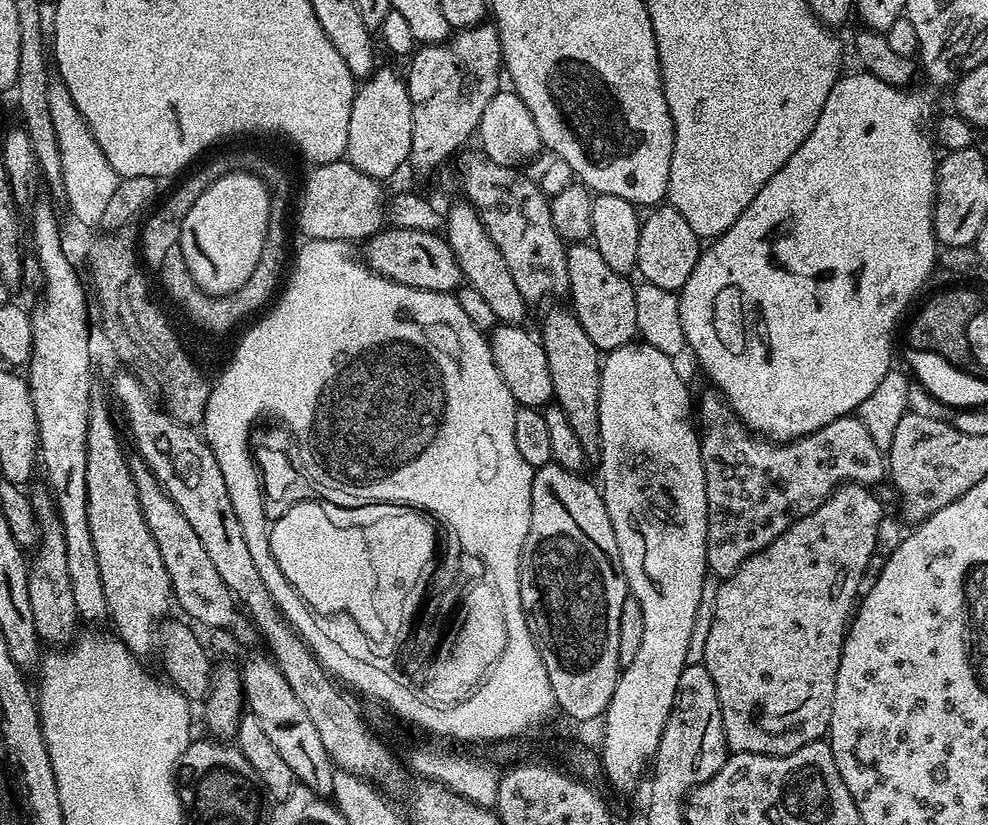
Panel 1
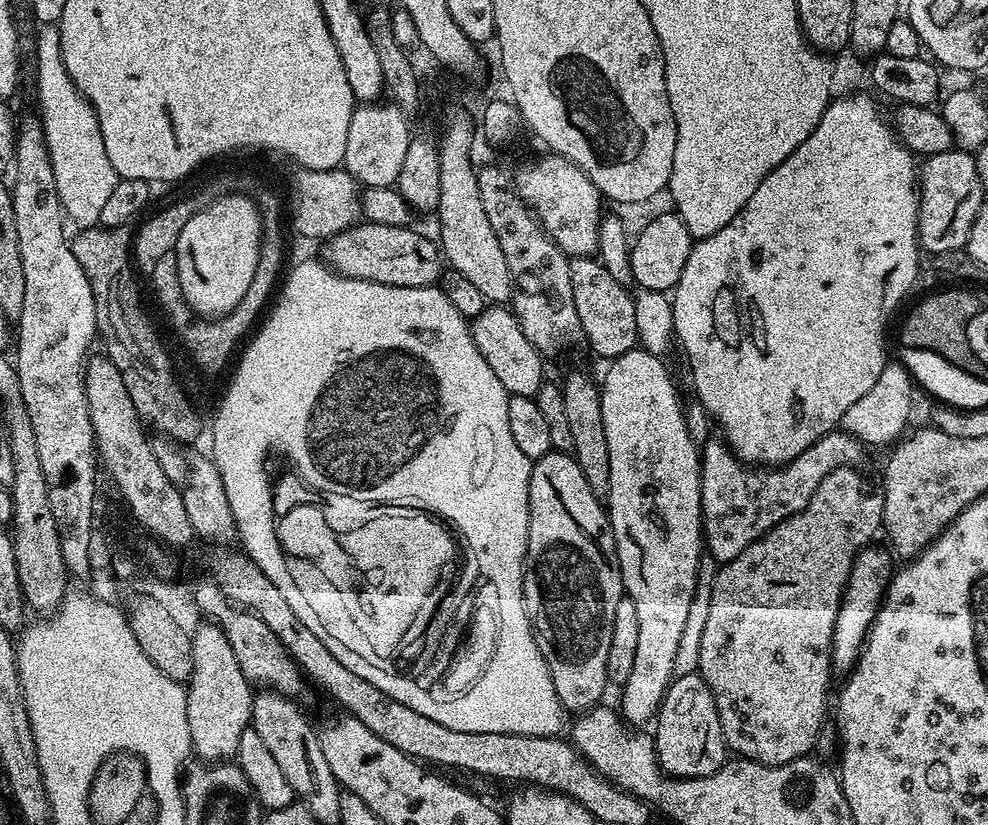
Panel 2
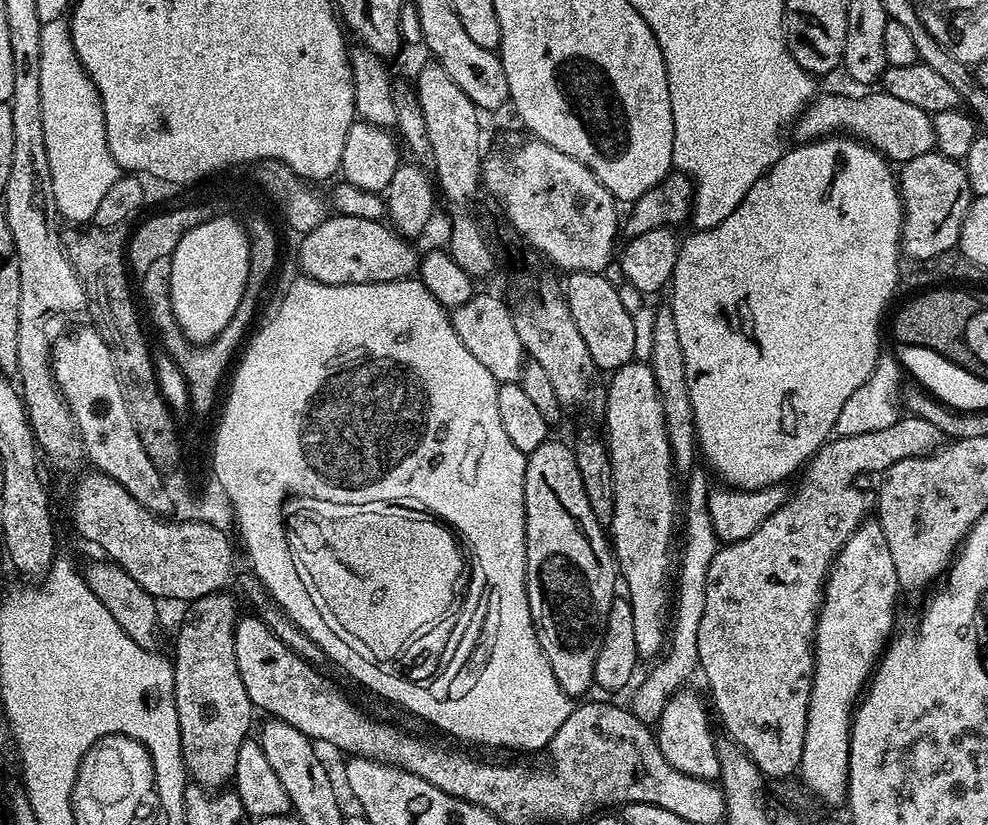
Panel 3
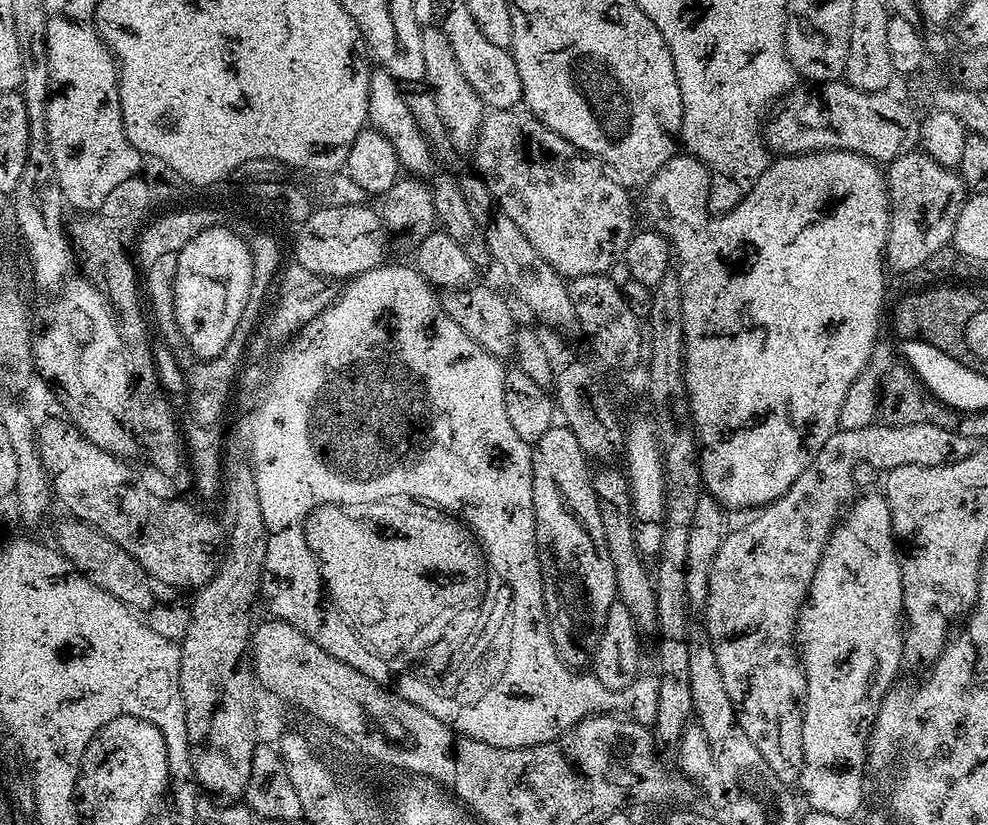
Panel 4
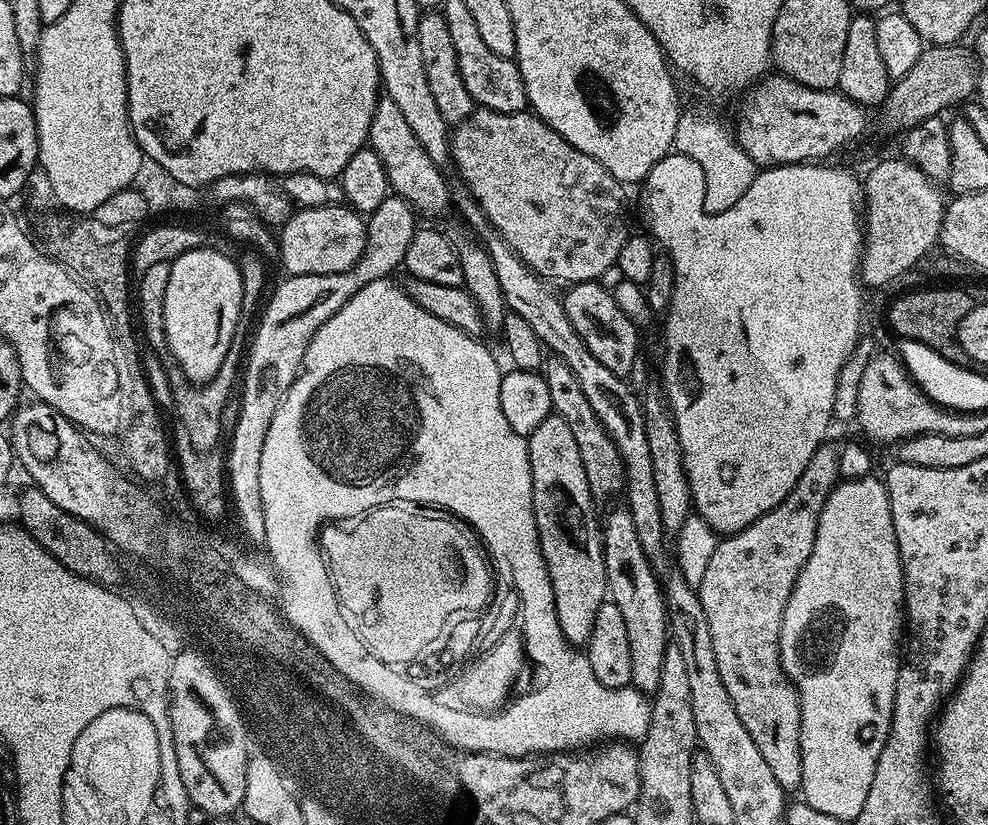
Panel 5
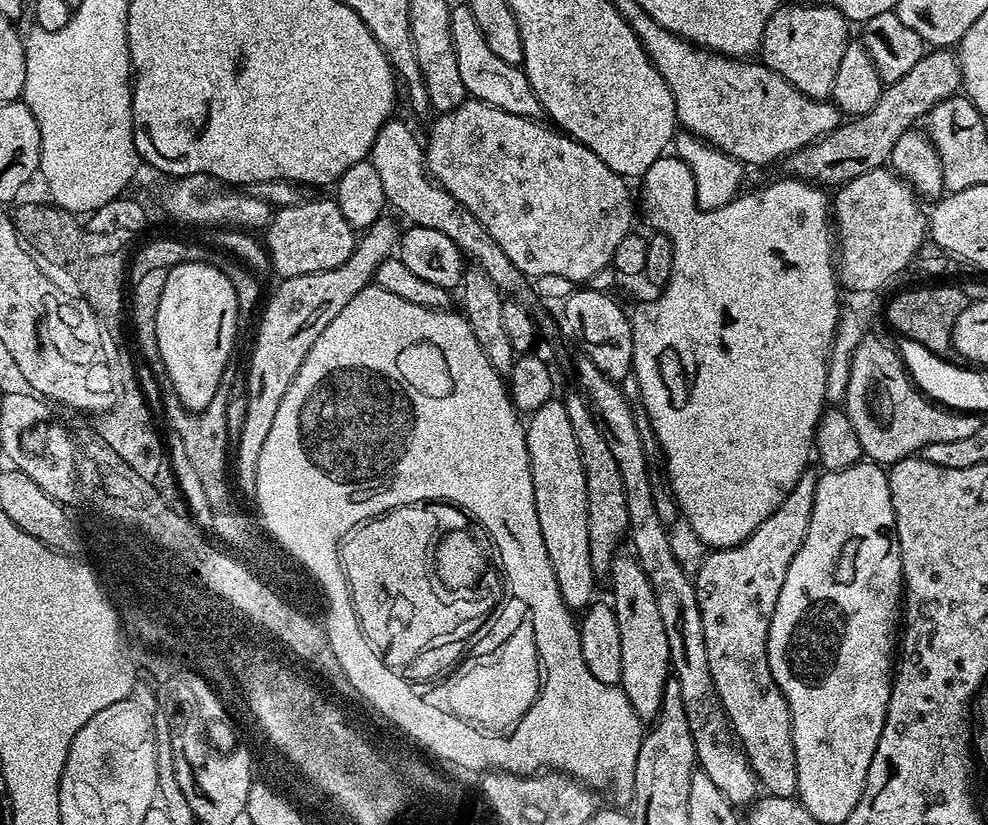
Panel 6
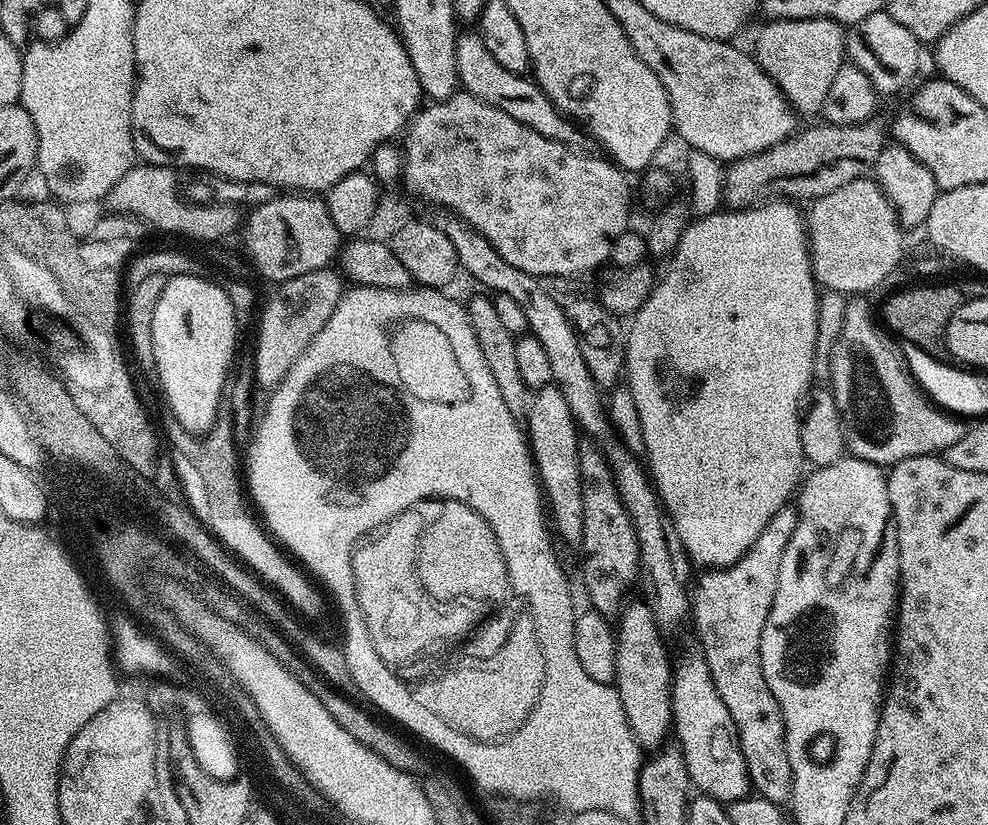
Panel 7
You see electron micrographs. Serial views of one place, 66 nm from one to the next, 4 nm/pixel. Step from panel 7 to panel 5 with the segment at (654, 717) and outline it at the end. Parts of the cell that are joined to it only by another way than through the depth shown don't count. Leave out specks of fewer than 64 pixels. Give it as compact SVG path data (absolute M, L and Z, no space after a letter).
M627 507L616 508L602 520L604 541L604 565L608 579L607 599L618 606L626 625L626 638L630 641L631 687L641 694L651 694L658 690L662 678L662 658L670 643L668 608L664 604L662 581L657 576L648 556L638 542L638 530L634 530L634 518Z

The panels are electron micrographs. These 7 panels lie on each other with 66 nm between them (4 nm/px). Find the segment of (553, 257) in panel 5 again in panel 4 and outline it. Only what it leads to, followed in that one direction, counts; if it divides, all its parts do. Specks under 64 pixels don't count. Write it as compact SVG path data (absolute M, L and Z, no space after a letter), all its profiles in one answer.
M523 106L514 108L494 108L485 115L481 122L480 133L476 136L476 142L471 149L470 157L476 165L475 171L483 177L484 182L493 201L500 211L506 214L506 218L510 218L510 222L514 222L514 226L518 226L518 230L522 230L522 234L526 236L530 246L534 246L534 250L538 250L538 254L542 254L544 261L552 267L555 272L559 272L565 278L574 276L585 276L586 274L604 274L609 271L608 267L612 263L619 261L623 257L629 240L634 235L634 227L632 228L632 208L634 212L634 200L631 200L629 189L625 188L615 176L609 174L593 157L585 156L580 149L573 146L570 142L566 142L566 138L562 138L558 134L554 134L554 130L550 130L546 125L536 117L533 112L529 112Z

